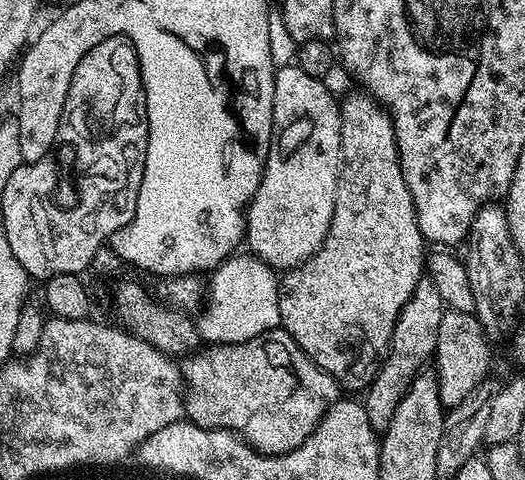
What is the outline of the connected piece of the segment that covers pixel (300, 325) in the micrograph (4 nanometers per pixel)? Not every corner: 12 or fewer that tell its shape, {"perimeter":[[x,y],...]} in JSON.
{"perimeter":[[340,98],[321,250],[280,328],[364,390],[427,265],[389,110]]}

